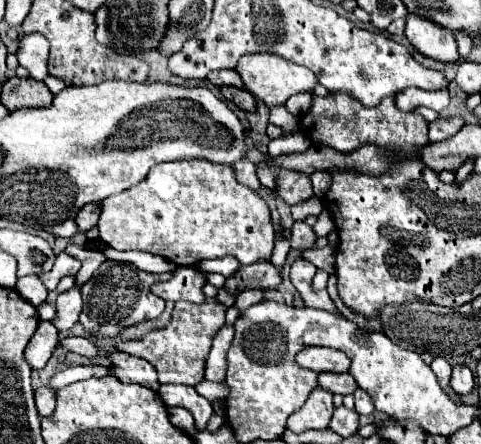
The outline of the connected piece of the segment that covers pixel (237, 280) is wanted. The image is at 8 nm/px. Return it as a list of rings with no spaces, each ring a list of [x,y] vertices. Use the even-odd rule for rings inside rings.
[[[256,262],[252,266],[240,266],[240,270],[226,278],[224,288],[230,294],[240,294],[242,290],[270,290],[278,288],[282,276],[270,262]]]

